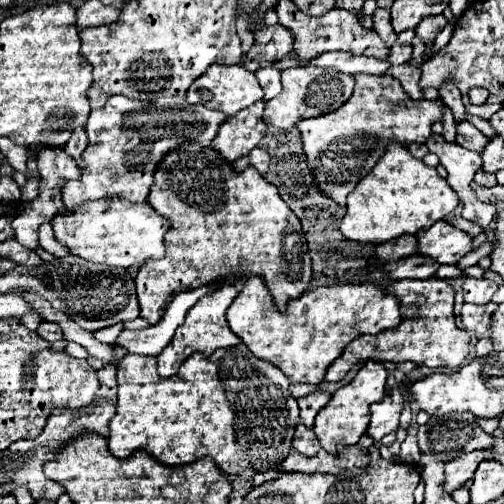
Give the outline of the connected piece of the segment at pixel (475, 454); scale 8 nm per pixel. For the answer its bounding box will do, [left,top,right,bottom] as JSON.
[443,451,493,493]

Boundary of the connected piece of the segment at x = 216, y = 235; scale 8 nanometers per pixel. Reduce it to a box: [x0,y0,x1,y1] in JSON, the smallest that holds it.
[135,143,313,325]

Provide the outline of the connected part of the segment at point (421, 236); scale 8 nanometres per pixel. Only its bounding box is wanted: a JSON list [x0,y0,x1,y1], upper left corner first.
[417,221,471,265]

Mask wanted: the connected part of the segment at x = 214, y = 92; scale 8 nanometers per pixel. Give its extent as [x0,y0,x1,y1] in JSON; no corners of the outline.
[187,63,263,115]

